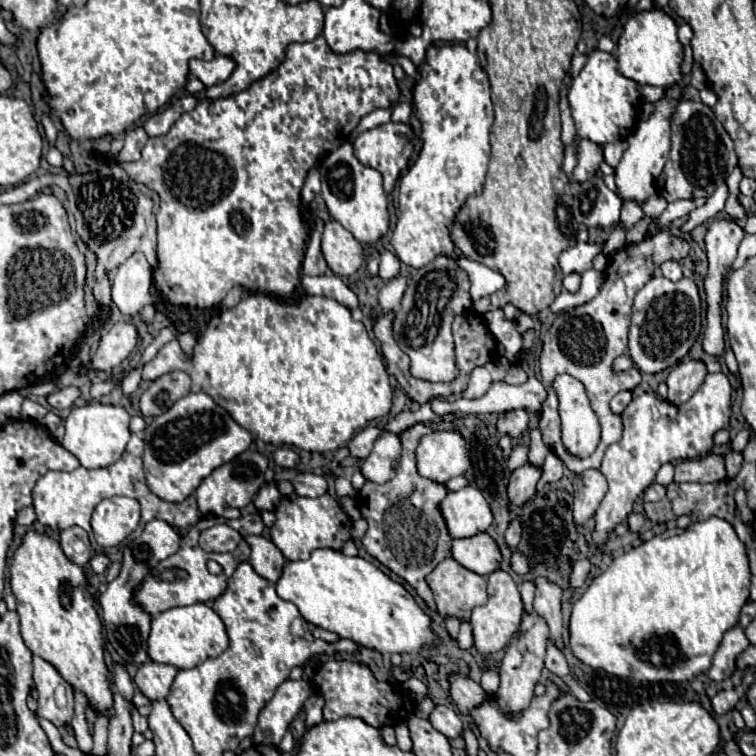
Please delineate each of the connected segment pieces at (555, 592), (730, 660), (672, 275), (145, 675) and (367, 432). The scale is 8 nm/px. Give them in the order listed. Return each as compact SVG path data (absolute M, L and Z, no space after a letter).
M536 580L536 598L534 598L534 610L538 616L542 616L550 628L550 642L562 650L564 638L562 638L562 612L560 612L560 598L562 590L556 584L550 584L548 580Z
M734 626L730 630L724 632L724 638L714 654L714 660L712 660L712 668L708 670L708 676L712 680L726 680L734 674L736 670L736 658L742 650L748 648L748 638L744 636L744 630L740 626Z
M675 260L664 262L664 266L660 267L660 271L666 278L670 278L670 280L680 280L682 278L682 270L680 270L680 266L678 266L678 262Z
M144 662L136 676L134 676L134 684L138 686L138 690L150 700L150 702L156 702L156 700L166 700L168 692L170 692L170 686L174 682L174 676L176 676L176 668L174 666L168 666L168 664L158 664L158 662Z
M366 426L364 430L356 432L354 438L348 442L348 448L350 448L350 454L354 458L366 458L370 452L372 452L372 446L374 442L380 438L380 434L384 432L384 428L378 428L378 426Z

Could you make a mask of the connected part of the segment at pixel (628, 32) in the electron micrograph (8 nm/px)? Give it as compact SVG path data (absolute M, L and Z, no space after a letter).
M654 8L648 12L632 14L632 18L624 26L624 32L616 48L616 60L618 60L620 74L634 80L638 86L650 84L650 86L664 88L664 86L676 84L682 78L680 62L684 58L684 48L678 42L676 32L678 32L678 24L662 10Z

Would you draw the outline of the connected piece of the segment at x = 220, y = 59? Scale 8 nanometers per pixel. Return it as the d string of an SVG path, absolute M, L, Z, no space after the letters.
M214 56L212 60L190 60L188 68L192 76L196 76L206 88L210 88L214 84L222 84L232 74L236 64L226 56Z

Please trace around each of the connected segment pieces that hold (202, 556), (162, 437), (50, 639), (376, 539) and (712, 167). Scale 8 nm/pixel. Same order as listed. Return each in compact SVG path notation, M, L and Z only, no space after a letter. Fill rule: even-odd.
M244 514L236 520L226 520L226 518L202 518L198 524L194 524L188 534L182 538L180 542L180 550L172 556L168 556L166 560L162 560L156 568L152 568L148 572L148 576L136 586L134 594L132 594L132 604L144 608L144 612L148 612L150 616L156 616L168 608L176 608L176 606L188 606L188 604L196 604L196 602L212 602L214 598L218 598L226 584L228 584L228 578L232 576L234 568L242 562L242 560L248 560L250 556L250 546L246 542L246 536L248 534L262 534L264 530L264 524L262 524L262 518L260 514ZM214 524L228 524L230 528L238 530L242 540L236 548L236 552L226 552L226 554L206 554L200 546L198 546L198 536L202 530L214 526ZM206 560L216 560L220 566L222 566L222 574L214 576L208 572L206 568Z
M188 394L168 412L146 426L144 470L148 488L162 500L182 502L218 466L230 462L252 444L252 434L238 426L232 416L206 394Z
M28 530L22 546L14 552L10 564L10 586L18 602L22 638L32 654L50 662L60 676L88 700L88 706L114 716L114 692L110 682L110 670L104 662L102 622L94 606L94 598L86 598L88 582L84 570L68 560L60 544L34 530Z
M416 424L400 434L402 442L402 456L400 464L396 468L396 476L386 484L370 484L366 482L362 490L358 492L358 506L362 518L368 522L368 530L362 538L362 544L370 556L374 556L380 564L388 566L394 574L404 578L416 594L426 602L428 608L436 610L432 592L428 584L424 582L426 574L434 570L438 562L450 556L450 534L446 530L446 524L442 520L442 514L438 512L438 502L442 496L448 494L448 490L434 482L426 480L416 470L416 456L414 450L418 446L418 440L430 432L430 430L442 430L446 426L438 424L434 428L428 428L424 424Z
M682 100L672 118L672 150L664 166L660 194L668 202L680 198L708 198L720 184L726 182L736 164L738 160L734 154L732 138L714 116L712 108L702 102Z

